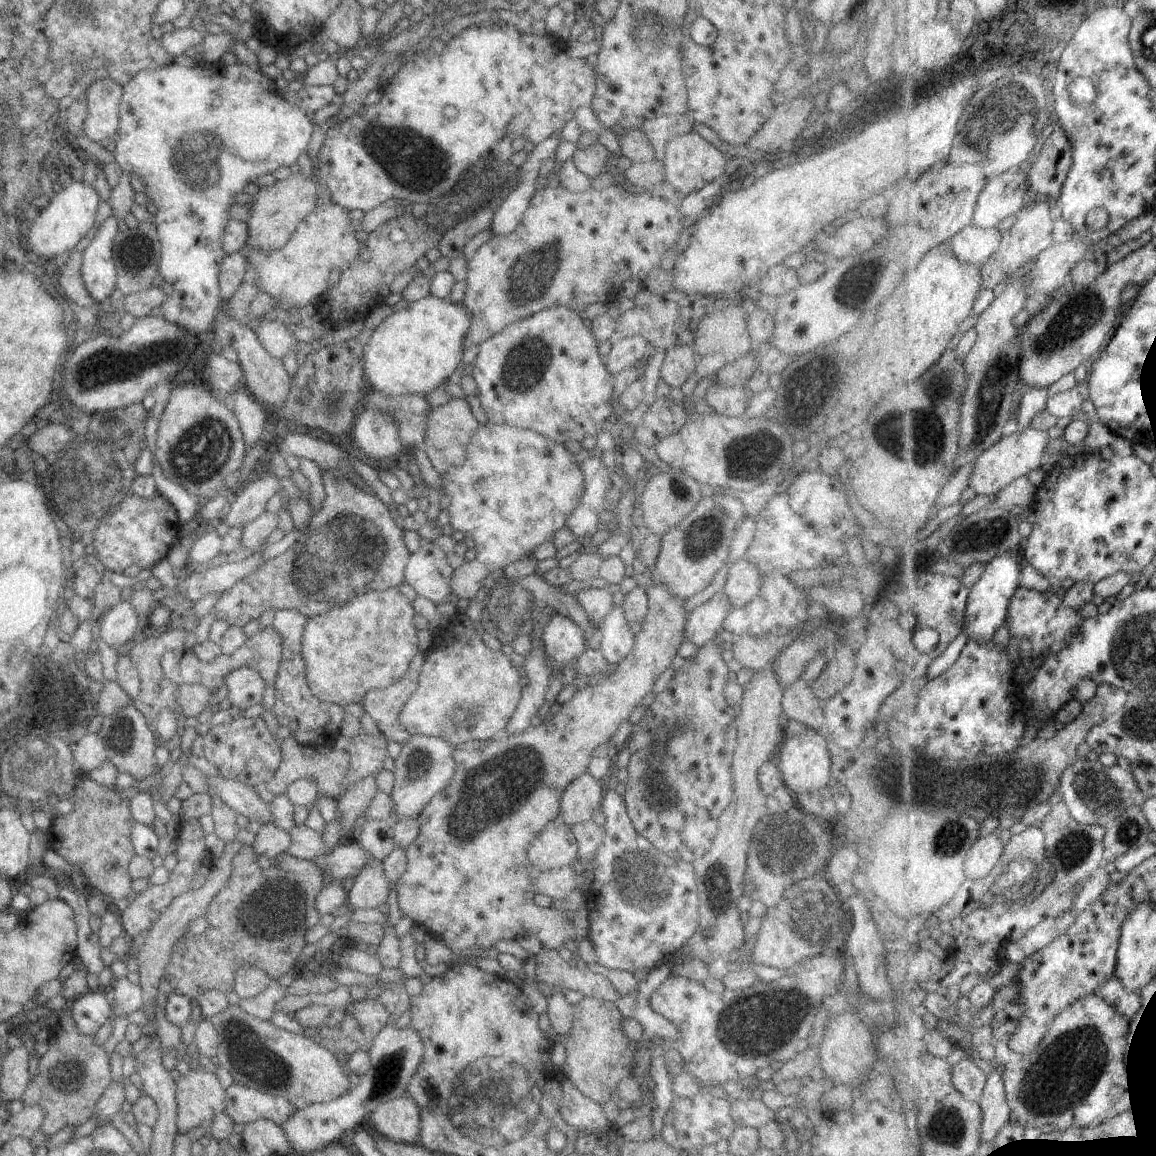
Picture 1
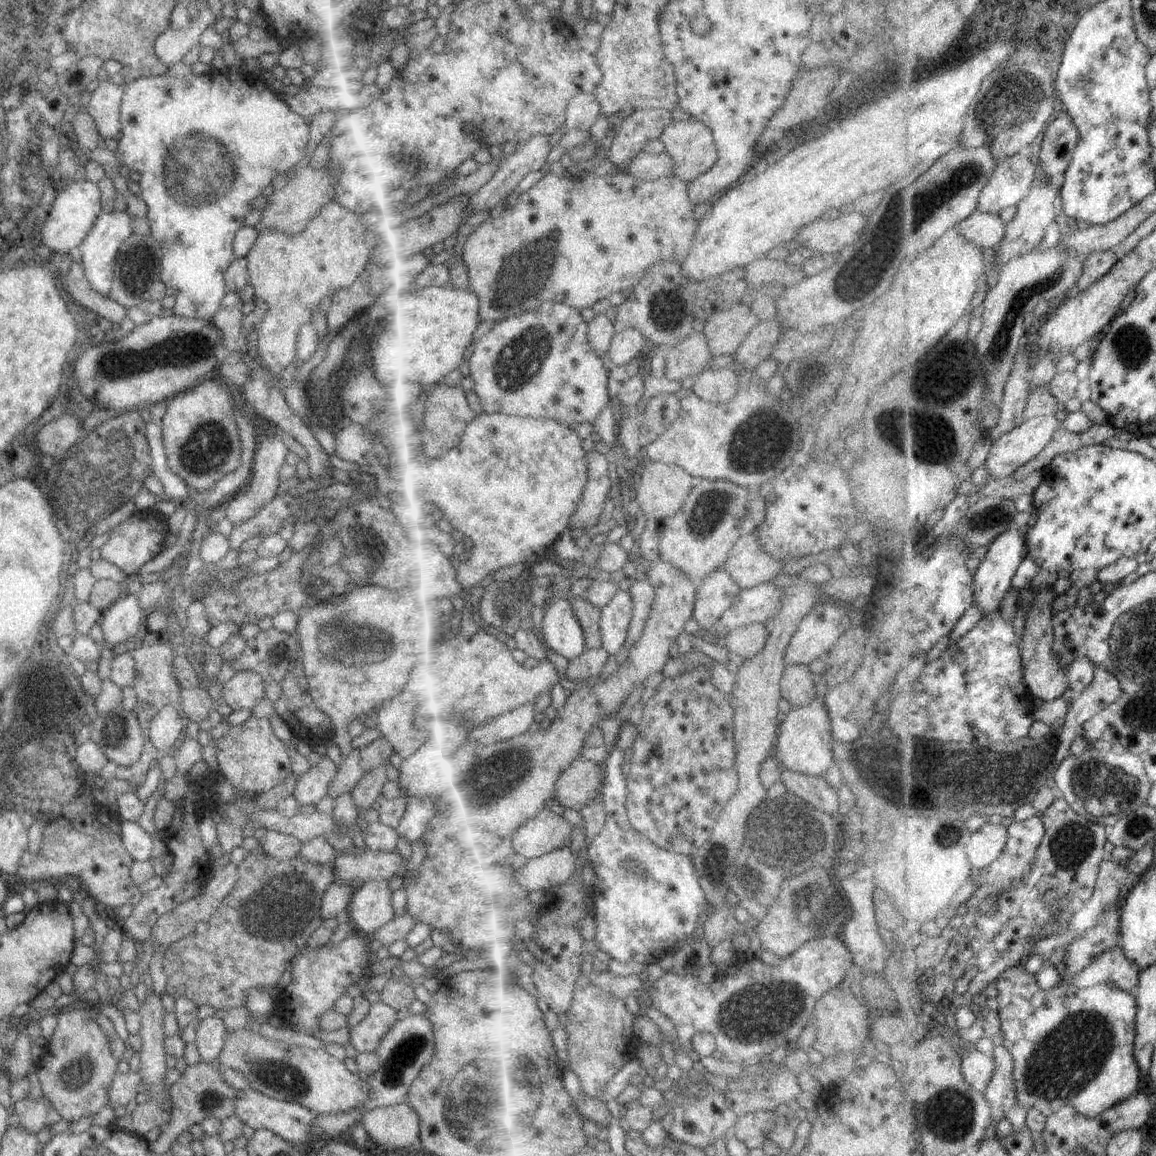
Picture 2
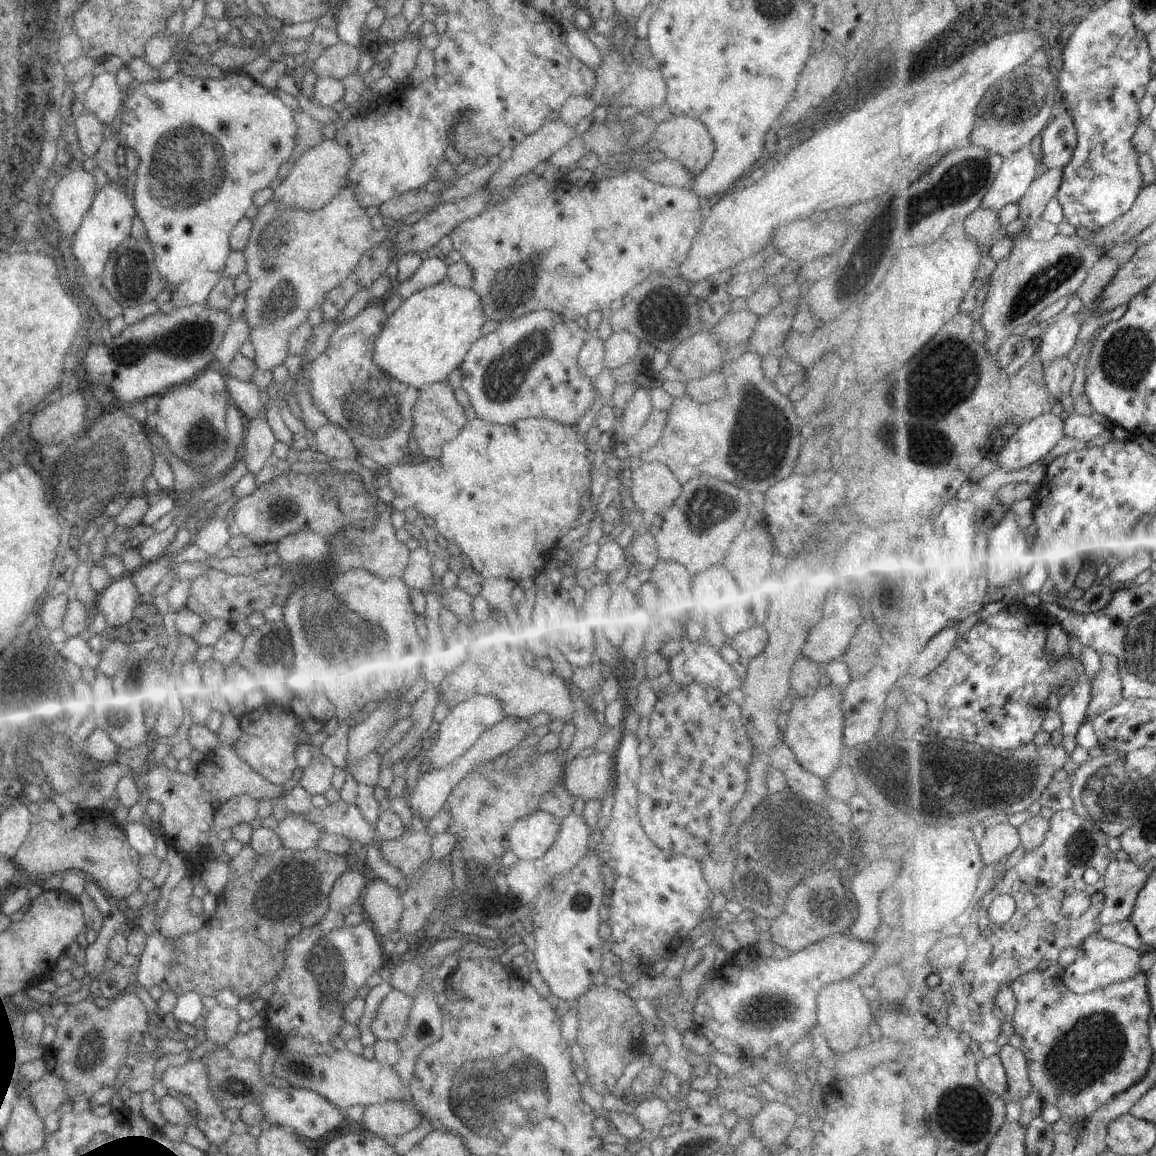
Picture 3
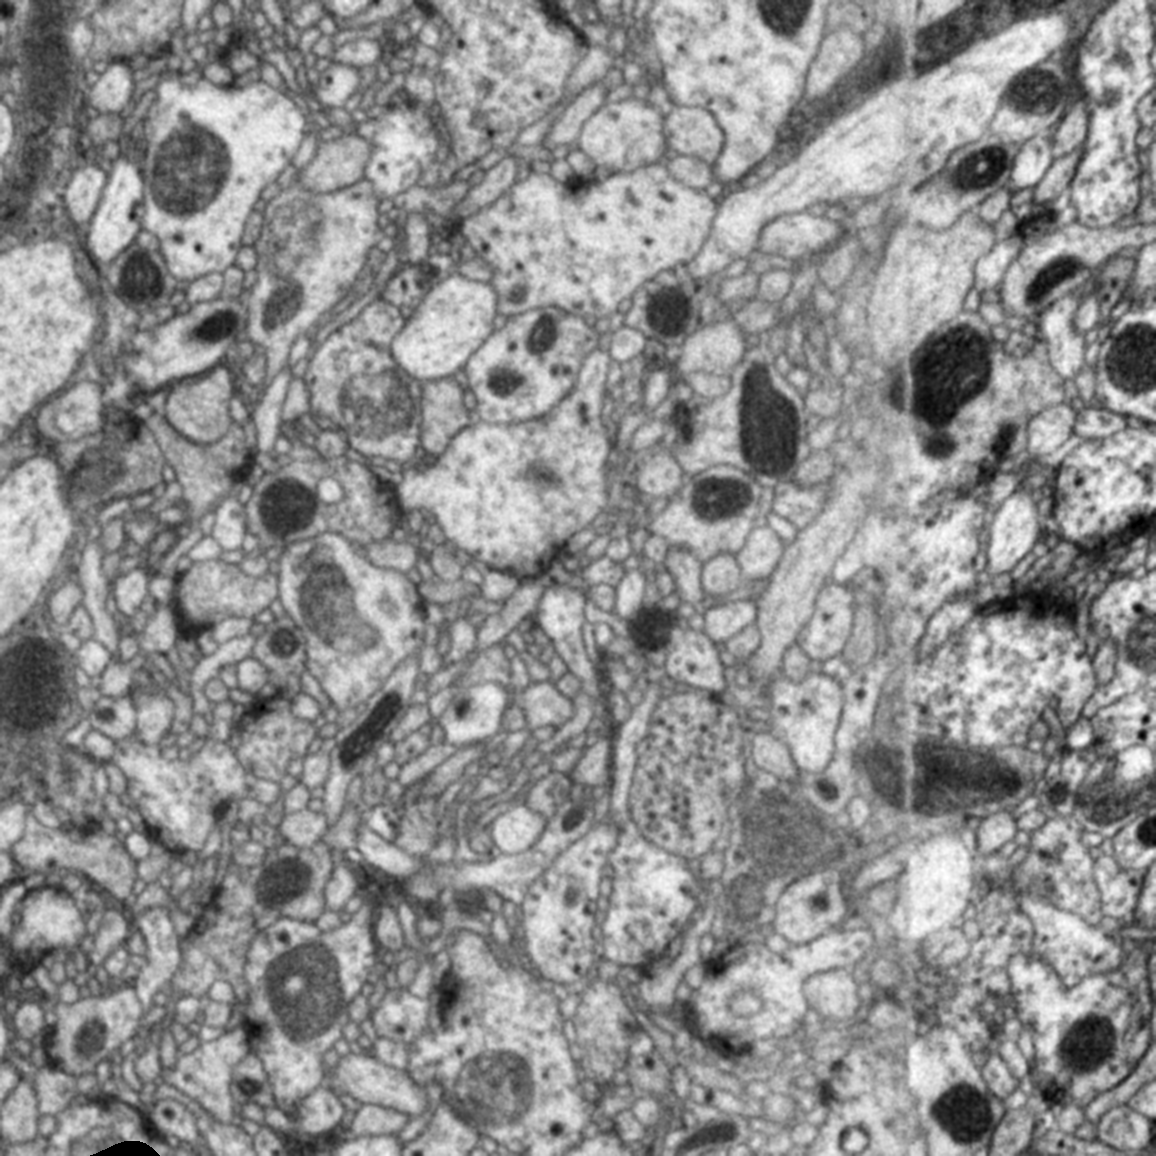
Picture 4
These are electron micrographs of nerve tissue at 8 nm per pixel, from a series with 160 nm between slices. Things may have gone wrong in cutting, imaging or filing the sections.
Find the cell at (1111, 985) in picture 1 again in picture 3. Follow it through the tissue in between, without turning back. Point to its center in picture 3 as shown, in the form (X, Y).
(1101, 963)

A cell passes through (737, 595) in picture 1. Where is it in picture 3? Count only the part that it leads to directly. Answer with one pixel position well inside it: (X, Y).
(749, 560)

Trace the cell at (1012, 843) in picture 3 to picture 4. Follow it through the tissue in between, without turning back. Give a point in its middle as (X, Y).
(1001, 828)

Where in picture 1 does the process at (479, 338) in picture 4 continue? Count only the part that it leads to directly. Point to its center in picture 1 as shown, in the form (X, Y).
(414, 350)

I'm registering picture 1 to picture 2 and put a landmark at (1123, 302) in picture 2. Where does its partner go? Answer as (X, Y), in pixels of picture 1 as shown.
(1124, 308)

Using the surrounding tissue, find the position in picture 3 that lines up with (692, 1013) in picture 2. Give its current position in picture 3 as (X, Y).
(700, 1018)

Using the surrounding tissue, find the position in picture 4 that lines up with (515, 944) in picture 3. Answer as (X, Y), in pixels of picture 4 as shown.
(508, 945)

